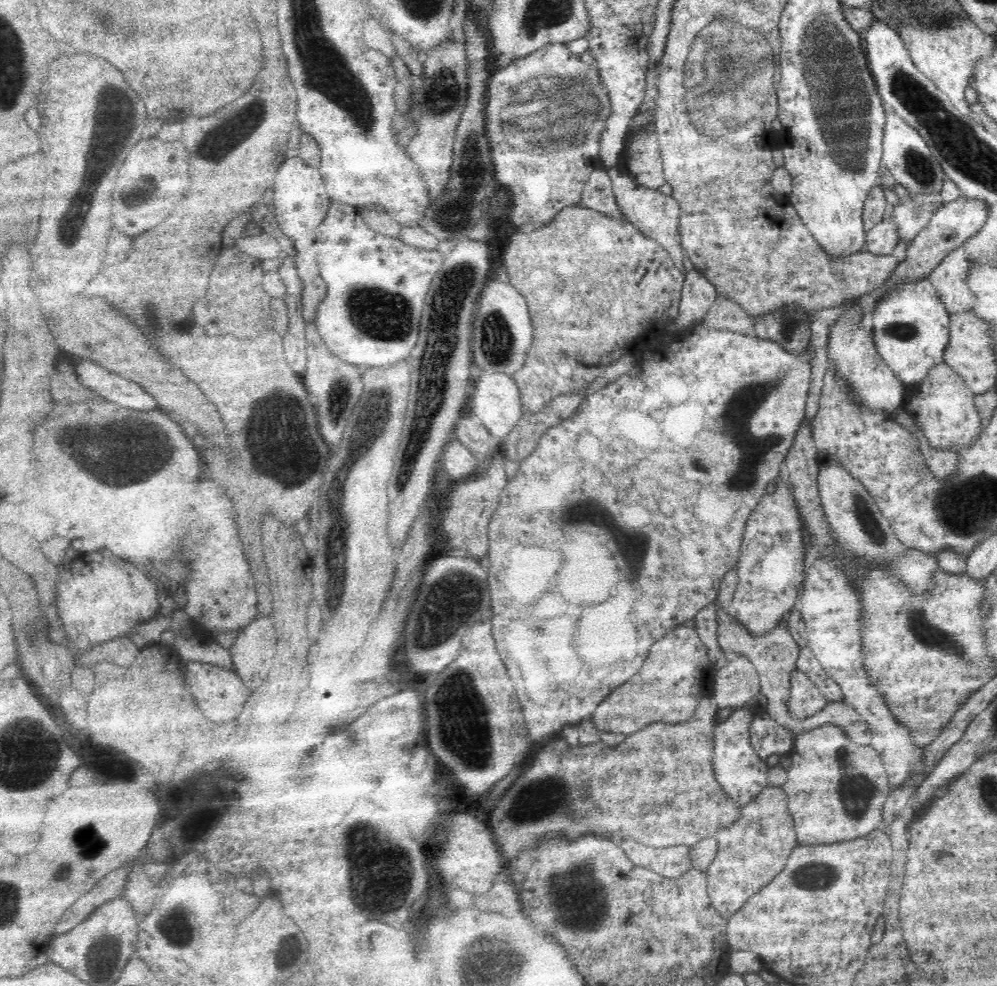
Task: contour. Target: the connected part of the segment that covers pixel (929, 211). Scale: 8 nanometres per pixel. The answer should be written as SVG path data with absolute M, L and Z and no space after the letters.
M942 191L932 194L909 194L909 200L900 199L901 204L892 206L887 217L898 225L899 248L907 244L930 222L936 210L944 206Z

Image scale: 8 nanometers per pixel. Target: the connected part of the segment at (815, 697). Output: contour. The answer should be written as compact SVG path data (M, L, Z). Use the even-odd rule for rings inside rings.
M796 668L790 676L788 710L794 718L799 718L799 720L810 718L827 705L828 701L810 681L808 675Z

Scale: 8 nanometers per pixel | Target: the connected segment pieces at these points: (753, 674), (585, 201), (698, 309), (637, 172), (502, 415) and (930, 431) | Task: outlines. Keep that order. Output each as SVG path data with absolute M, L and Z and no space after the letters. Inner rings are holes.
M734 655L729 662L714 674L714 698L726 714L746 706L761 692L759 674L747 656Z
M601 167L595 168L586 182L584 192L582 192L582 206L588 206L602 214L622 219L616 195L612 190L612 182L610 182L607 171Z
M695 269L685 274L679 313L676 322L668 326L670 332L684 330L690 324L702 321L716 300L717 292L714 284L706 276Z
M654 120L639 134L638 142L630 146L630 150L620 158L619 167L624 174L628 174L642 186L651 189L660 188L664 184L664 176L662 176L662 160L660 160Z
M482 370L472 388L472 413L480 418L493 439L503 440L525 412L516 381L504 373Z
M943 360L926 374L918 388L911 388L910 394L904 398L902 408L916 422L916 426L924 430L924 436L934 448L960 452L969 449L981 435L980 416L974 405L976 392L966 388L964 382Z

